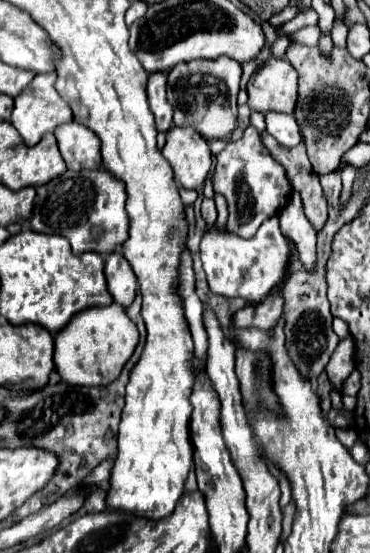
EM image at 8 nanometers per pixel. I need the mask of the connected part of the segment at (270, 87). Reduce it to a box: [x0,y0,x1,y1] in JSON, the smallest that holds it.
[248,57,298,113]

